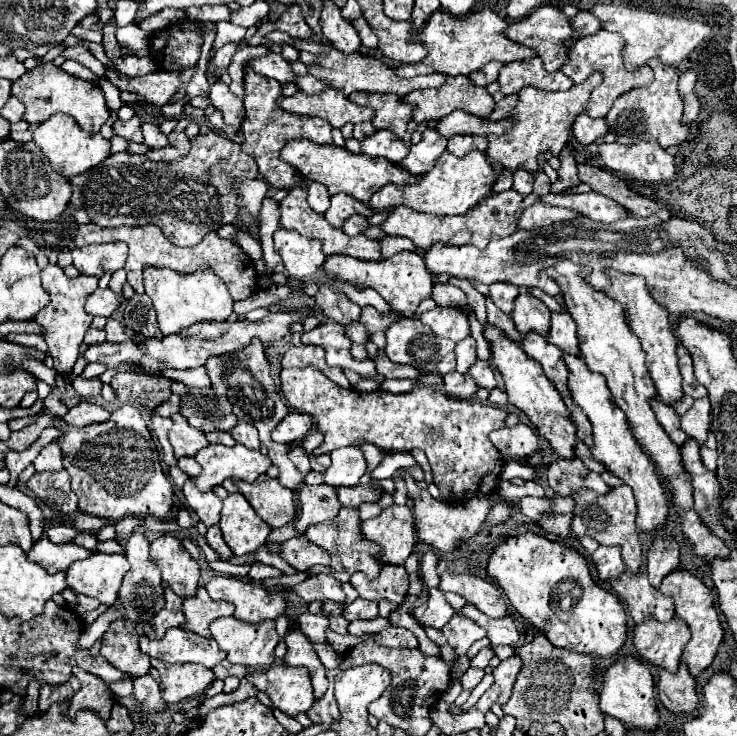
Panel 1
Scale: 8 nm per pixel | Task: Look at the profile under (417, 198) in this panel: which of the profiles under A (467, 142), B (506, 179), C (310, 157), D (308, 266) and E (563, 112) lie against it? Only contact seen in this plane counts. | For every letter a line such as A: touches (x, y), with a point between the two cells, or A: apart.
A: touches (464, 155)
B: touches (494, 182)
C: touches (393, 183)
D: apart
E: touches (490, 162)

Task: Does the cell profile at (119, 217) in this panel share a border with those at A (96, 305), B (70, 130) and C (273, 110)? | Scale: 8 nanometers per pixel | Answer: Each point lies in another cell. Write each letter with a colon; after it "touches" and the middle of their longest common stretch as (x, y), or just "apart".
A: apart
B: touches (92, 167)
C: touches (251, 157)

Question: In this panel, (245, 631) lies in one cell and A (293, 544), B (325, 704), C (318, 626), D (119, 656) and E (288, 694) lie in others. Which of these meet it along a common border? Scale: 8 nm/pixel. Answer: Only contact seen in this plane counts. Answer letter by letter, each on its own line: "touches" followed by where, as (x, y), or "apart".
A: apart
B: apart
C: apart
D: apart
E: touches (263, 669)

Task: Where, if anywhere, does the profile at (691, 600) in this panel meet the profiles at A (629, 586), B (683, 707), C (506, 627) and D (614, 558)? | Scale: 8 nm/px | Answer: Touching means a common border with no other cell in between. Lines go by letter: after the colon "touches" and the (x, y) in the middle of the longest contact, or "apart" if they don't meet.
A: touches (672, 600)
B: touches (688, 669)
C: apart
D: apart

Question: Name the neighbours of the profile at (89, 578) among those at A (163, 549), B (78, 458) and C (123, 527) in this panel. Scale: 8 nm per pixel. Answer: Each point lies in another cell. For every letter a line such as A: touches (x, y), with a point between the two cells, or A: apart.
A: apart
B: apart
C: apart

